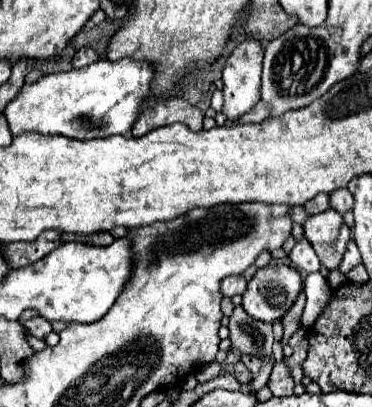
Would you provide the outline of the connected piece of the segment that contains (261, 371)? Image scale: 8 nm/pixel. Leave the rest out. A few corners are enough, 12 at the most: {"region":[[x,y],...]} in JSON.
{"region":[[242,355],[242,363],[254,375],[248,391],[266,387],[274,357],[258,359]]}

